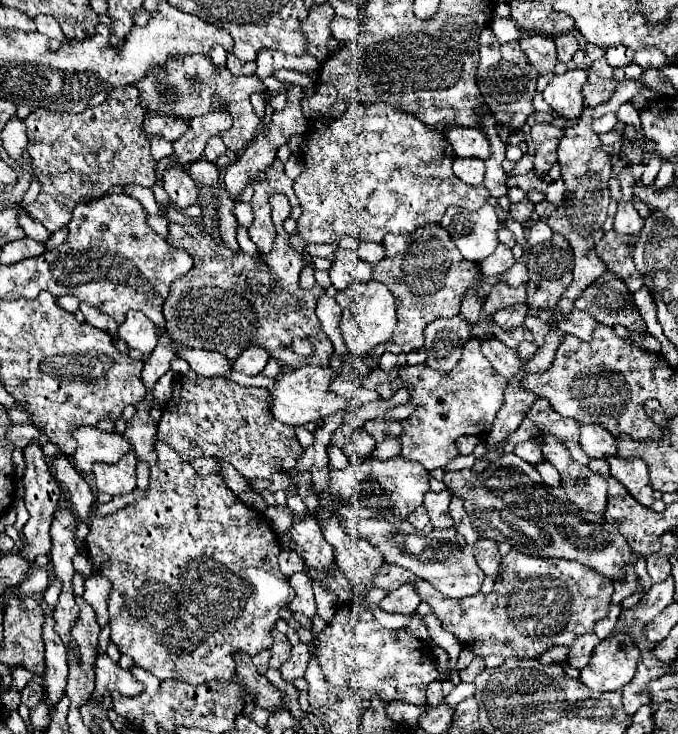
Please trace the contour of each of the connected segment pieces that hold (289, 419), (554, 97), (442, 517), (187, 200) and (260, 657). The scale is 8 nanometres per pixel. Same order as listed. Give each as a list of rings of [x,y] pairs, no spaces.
[[[301,366],[289,374],[277,374],[273,386],[269,388],[271,396],[271,416],[283,424],[289,426],[301,426],[307,422],[315,422],[319,418],[327,418],[335,414],[337,410],[343,410],[349,406],[347,398],[341,398],[329,390],[329,384],[335,380],[331,368],[321,368],[321,366]]]
[[[567,70],[565,74],[551,78],[543,92],[543,98],[553,108],[553,112],[575,120],[583,112],[583,82],[587,82],[585,70]]]
[[[443,490],[443,492],[427,492],[425,494],[425,510],[431,518],[433,528],[449,528],[453,524],[451,516],[449,516],[449,500],[451,500],[451,492]]]
[[[167,168],[163,172],[163,188],[169,194],[171,202],[179,208],[187,208],[197,202],[197,186],[185,168]]]
[[[261,650],[259,654],[255,654],[255,658],[251,658],[259,674],[265,674],[265,672],[267,672],[267,668],[269,668],[269,666],[267,666],[267,664],[269,664],[269,658],[271,658],[271,652],[267,652],[267,650]]]

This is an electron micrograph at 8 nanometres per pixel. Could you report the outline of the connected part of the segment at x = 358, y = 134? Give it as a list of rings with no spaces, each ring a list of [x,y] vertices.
[[[351,102],[345,110],[345,114],[333,122],[329,122],[327,126],[323,126],[321,130],[315,130],[307,136],[305,140],[305,152],[303,152],[303,172],[295,178],[295,184],[293,184],[293,190],[301,202],[301,216],[297,218],[297,232],[289,236],[289,242],[291,242],[291,248],[297,250],[303,260],[305,260],[305,268],[301,272],[301,280],[299,280],[299,286],[301,288],[313,288],[317,282],[313,280],[313,272],[315,268],[311,266],[311,254],[307,250],[303,250],[303,246],[309,246],[309,244],[331,244],[331,246],[339,247],[339,244],[343,245],[346,241],[345,249],[357,250],[359,240],[371,240],[371,242],[381,242],[385,238],[385,234],[411,234],[415,228],[419,226],[425,226],[425,224],[431,224],[431,222],[439,222],[441,216],[445,214],[445,210],[449,206],[461,206],[461,208],[467,208],[467,210],[479,210],[485,202],[487,202],[487,196],[489,192],[483,185],[468,186],[465,182],[459,182],[459,178],[455,178],[451,166],[453,166],[453,158],[455,158],[455,152],[451,148],[451,144],[447,142],[447,136],[443,132],[437,132],[429,126],[423,126],[423,122],[411,118],[411,114],[403,114],[401,110],[395,110],[393,106],[389,104],[361,104],[361,102]]]

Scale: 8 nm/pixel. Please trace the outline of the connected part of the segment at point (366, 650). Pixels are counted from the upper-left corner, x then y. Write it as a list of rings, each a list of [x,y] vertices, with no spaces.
[[[356,602],[339,606],[333,620],[319,634],[319,664],[329,684],[353,688],[365,701],[375,697],[425,706],[427,684],[439,678],[425,642],[405,630],[383,628],[370,610]]]

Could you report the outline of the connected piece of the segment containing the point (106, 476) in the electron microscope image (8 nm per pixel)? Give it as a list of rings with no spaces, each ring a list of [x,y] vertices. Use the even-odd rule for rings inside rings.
[[[127,452],[115,464],[95,464],[95,486],[109,496],[121,496],[135,490],[135,452]]]

